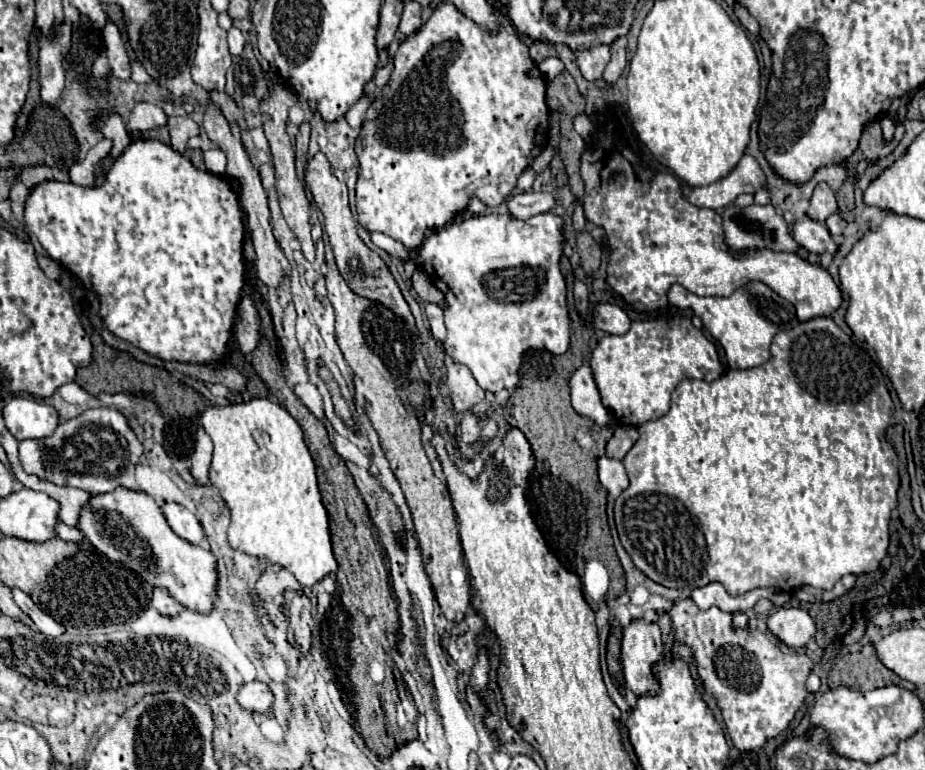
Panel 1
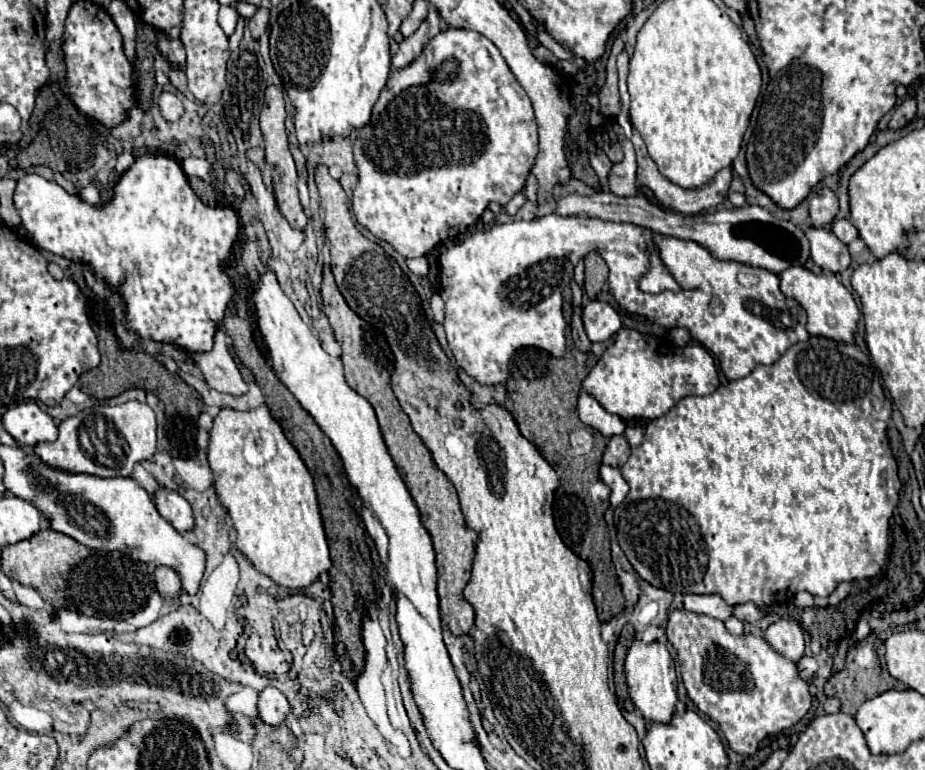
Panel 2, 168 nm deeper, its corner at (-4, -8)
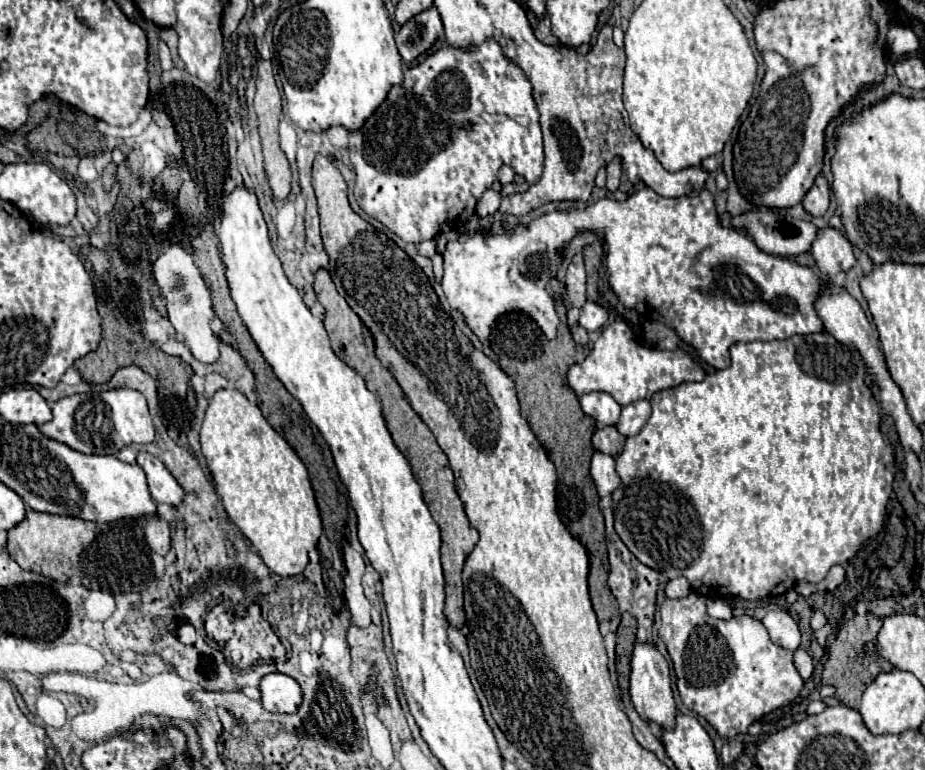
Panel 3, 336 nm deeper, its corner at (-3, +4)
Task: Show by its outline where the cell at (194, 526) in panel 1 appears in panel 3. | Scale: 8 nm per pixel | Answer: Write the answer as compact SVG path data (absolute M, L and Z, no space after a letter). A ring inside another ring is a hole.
M139 452L137 464L145 470L149 492L157 504L179 506L183 502L183 496L185 496L183 488L179 486L179 482L173 478L173 474L165 468L165 464L159 458L147 452Z

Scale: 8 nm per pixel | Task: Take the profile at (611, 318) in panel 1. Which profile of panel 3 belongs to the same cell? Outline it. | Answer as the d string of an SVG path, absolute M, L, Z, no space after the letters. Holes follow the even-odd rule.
M587 300L585 306L581 308L579 324L581 324L587 332L595 332L595 330L601 330L601 326L607 322L607 318L609 318L609 310L607 310L605 306Z

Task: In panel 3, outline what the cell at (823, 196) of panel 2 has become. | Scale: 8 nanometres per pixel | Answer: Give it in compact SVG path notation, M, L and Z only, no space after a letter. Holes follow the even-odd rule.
M819 174L813 188L803 198L803 208L811 216L823 216L827 212L827 208L829 208L829 198L831 198L829 182L827 182L827 178L823 174Z

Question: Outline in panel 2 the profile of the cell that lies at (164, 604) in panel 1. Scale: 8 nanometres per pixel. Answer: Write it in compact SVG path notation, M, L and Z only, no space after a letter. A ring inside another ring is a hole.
M156 568L154 578L156 578L156 588L158 588L158 592L160 592L166 600L174 600L174 598L180 594L182 584L180 584L178 574L176 574L172 568Z

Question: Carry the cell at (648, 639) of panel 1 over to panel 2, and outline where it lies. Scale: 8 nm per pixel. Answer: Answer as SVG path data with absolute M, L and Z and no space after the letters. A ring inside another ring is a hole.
M640 640L632 642L626 656L626 684L636 710L642 712L642 716L648 722L668 724L672 720L674 706L678 702L678 696L676 696L678 680L676 680L676 664L664 644L660 642L644 644Z

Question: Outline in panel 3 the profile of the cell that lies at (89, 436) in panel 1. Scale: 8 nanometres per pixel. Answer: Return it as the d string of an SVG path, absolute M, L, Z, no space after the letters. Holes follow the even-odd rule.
M131 388L87 392L61 398L53 406L53 420L41 424L39 430L47 438L63 442L77 452L99 456L115 456L121 448L129 444L149 444L155 440L155 428L147 400L141 392Z

